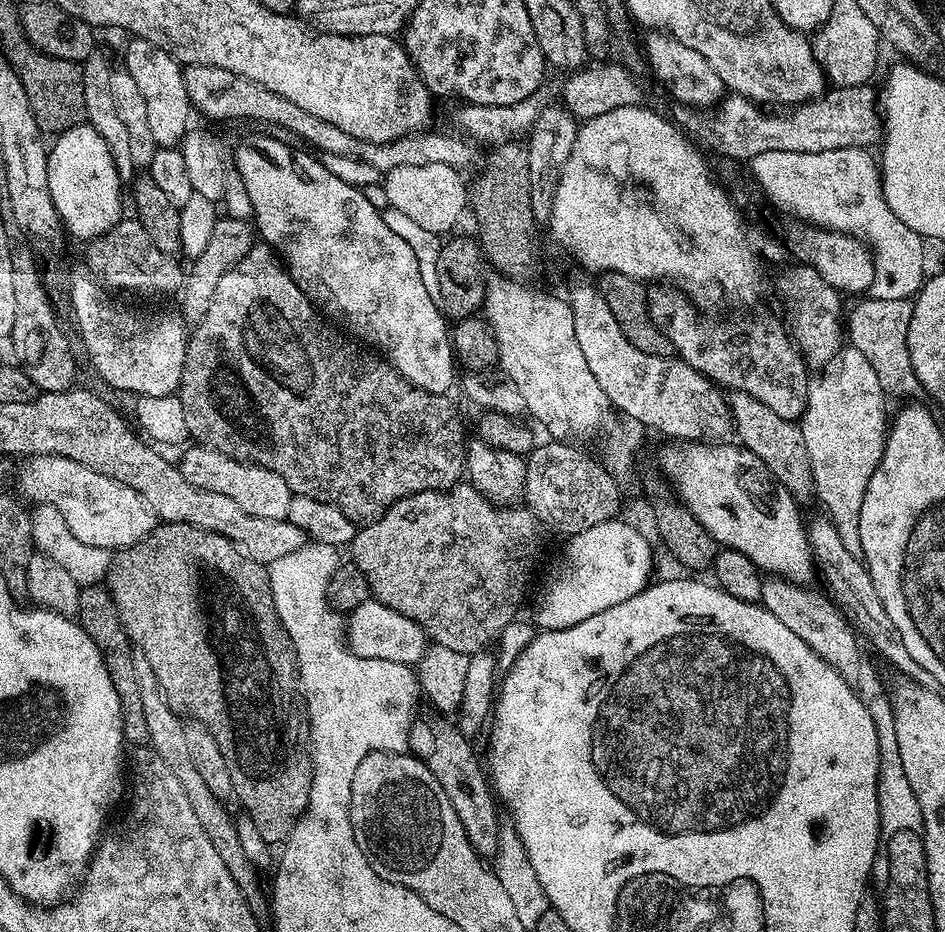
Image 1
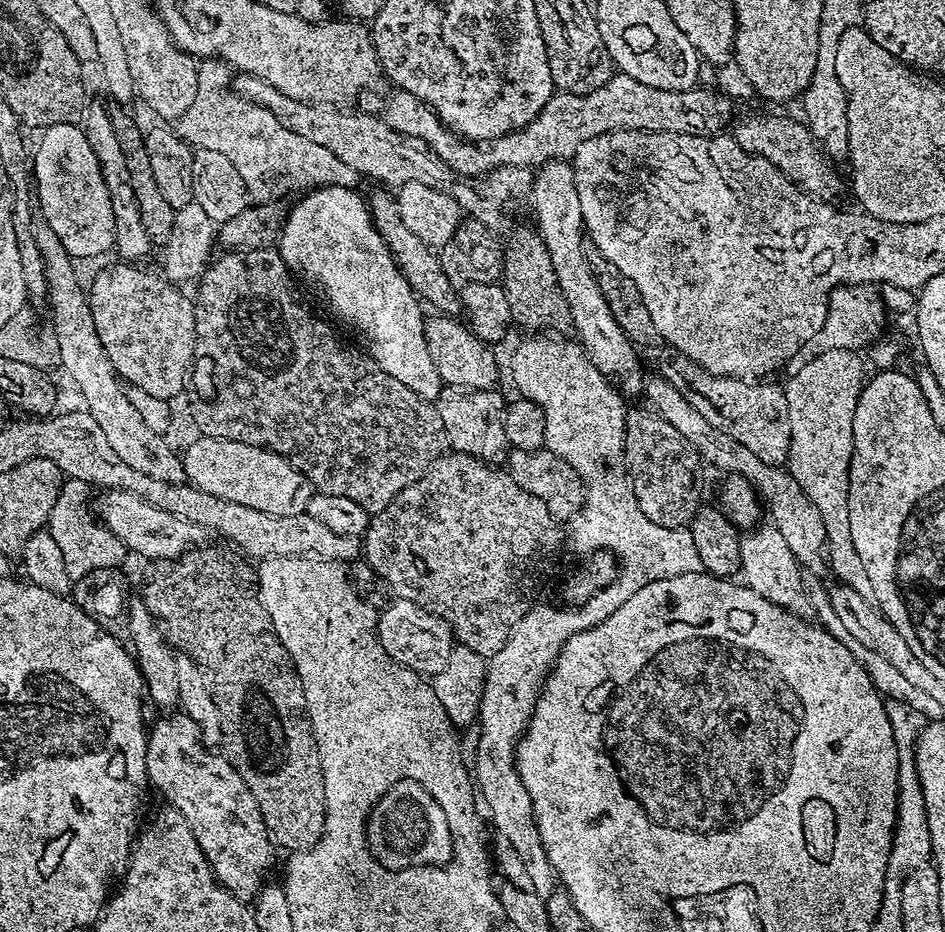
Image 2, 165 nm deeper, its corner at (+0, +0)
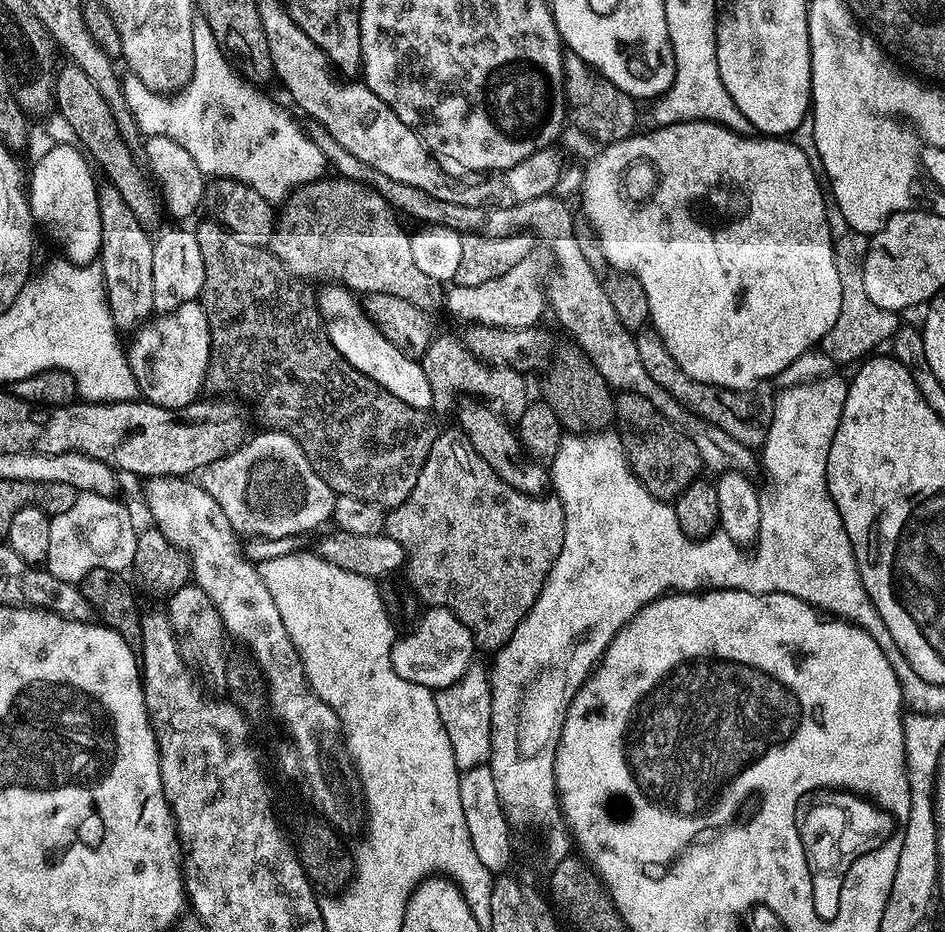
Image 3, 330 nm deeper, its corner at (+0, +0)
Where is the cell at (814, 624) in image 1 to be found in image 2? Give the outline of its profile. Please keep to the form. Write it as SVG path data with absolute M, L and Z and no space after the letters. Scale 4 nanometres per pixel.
M756 526L745 531L740 537L740 572L743 583L750 590L762 594L774 606L785 608L788 612L804 618L813 611L813 601L808 601L808 592L804 589L802 565L796 555L786 546L786 538L774 526Z

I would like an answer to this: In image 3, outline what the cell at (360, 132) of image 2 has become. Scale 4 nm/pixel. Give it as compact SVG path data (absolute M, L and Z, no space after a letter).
M315 122L309 123L306 131L308 137L318 146L318 150L322 150L322 154L328 159L329 165L334 169L337 168L339 175L345 180L359 180L362 184L367 184L369 188L376 189L381 196L385 196L397 213L405 212L408 216L413 216L416 220L424 220L425 225L439 226L441 228L459 229L460 216L462 209L454 206L454 202L442 202L438 198L430 198L430 194L426 194L426 190L418 190L418 186L406 186L402 182L394 182L394 178L390 178L387 174L382 174L382 170L374 170L374 166L368 166L366 162L362 162L362 158L354 158L354 154L350 154L350 150L346 150L346 146L338 146L338 142L334 142L334 138L328 131Z

